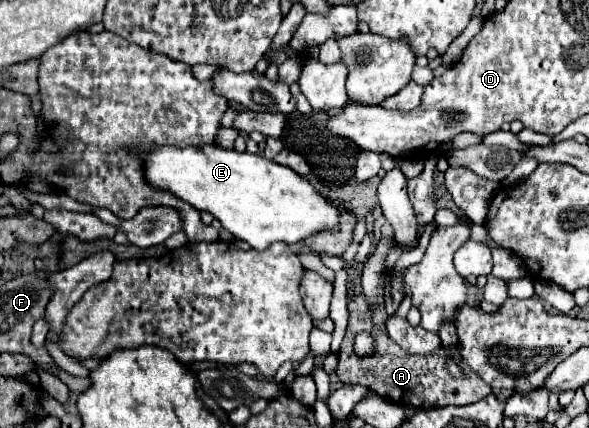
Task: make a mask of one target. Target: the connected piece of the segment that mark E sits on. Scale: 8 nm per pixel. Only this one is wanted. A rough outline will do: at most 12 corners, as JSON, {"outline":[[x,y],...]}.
{"outline":[[154,147],[146,179],[252,249],[350,211],[260,155]]}

